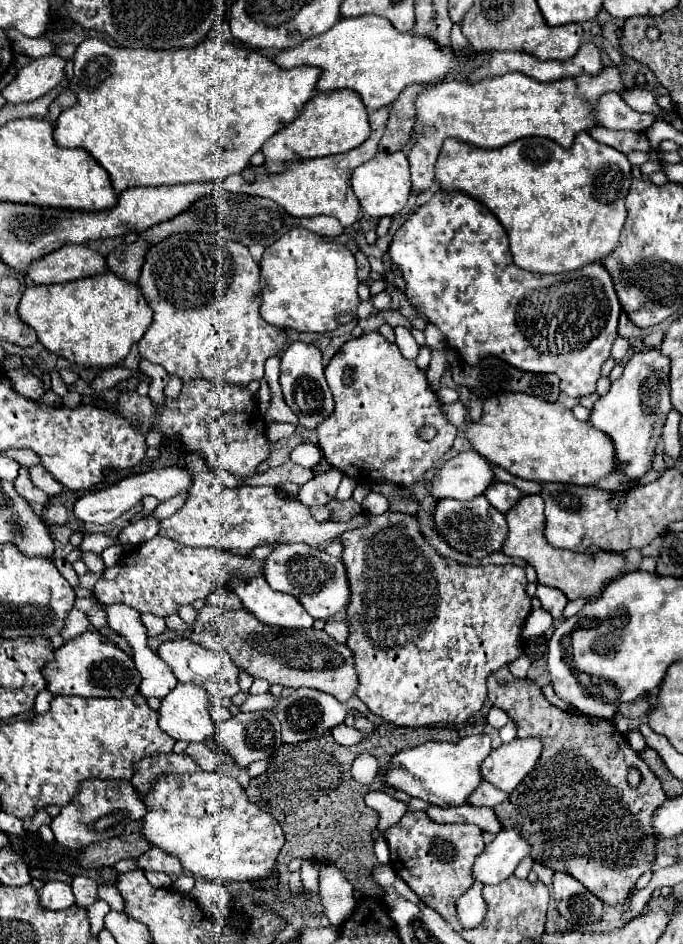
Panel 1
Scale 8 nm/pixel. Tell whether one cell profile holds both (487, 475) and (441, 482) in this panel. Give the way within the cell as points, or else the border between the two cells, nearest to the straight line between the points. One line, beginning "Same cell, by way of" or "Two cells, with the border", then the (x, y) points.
Same cell, by way of (480, 473)

